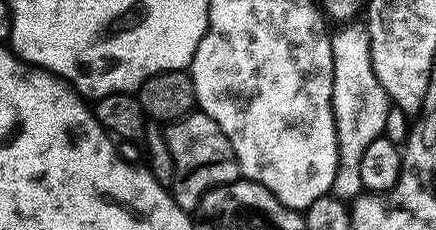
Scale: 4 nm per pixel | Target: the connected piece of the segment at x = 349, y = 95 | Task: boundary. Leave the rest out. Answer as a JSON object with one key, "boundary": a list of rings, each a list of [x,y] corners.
{"boundary":[[[346,23],[339,33],[330,38],[332,43],[332,63],[334,64],[334,126],[338,132],[338,163],[333,192],[342,199],[353,199],[363,192],[360,179],[360,161],[364,159],[364,147],[383,136],[385,119],[392,106],[384,87],[373,71],[370,58],[370,37],[367,26]]]}

